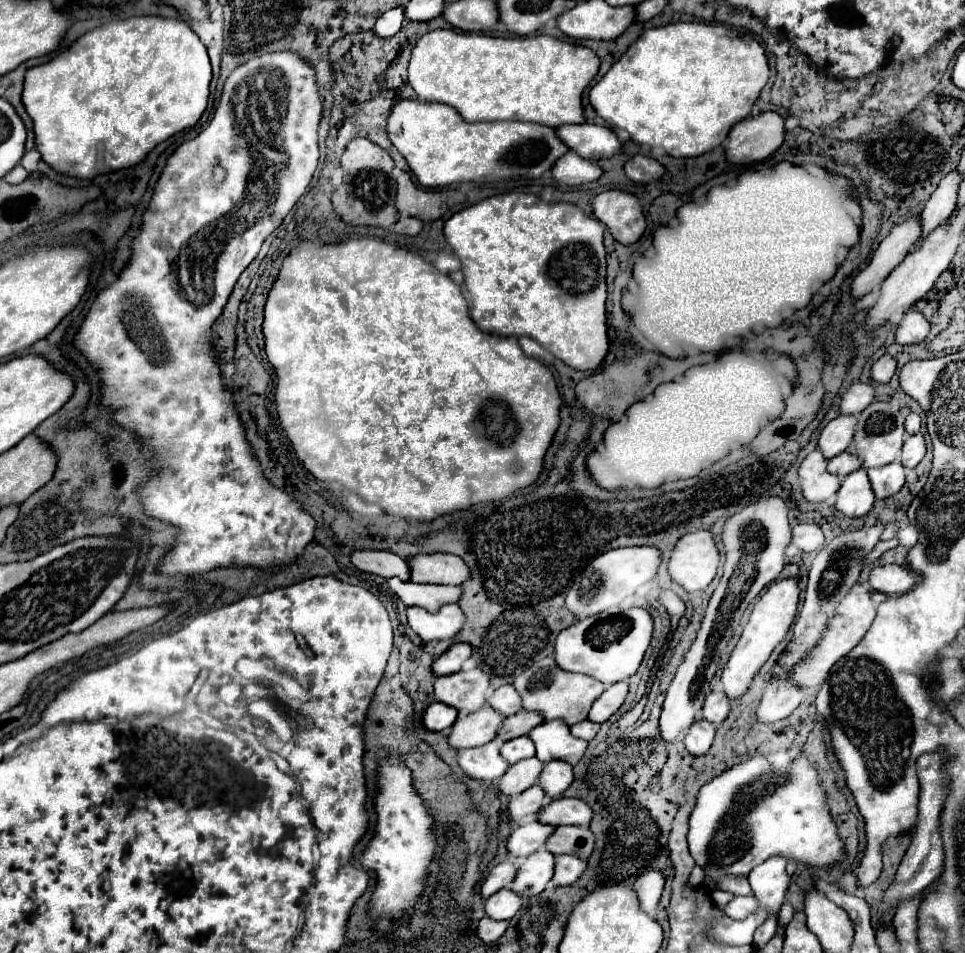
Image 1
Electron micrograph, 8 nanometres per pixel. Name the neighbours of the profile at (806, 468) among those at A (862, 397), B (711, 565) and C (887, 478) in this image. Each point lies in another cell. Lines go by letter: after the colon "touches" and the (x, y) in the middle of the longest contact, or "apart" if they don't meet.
A: apart
B: apart
C: apart

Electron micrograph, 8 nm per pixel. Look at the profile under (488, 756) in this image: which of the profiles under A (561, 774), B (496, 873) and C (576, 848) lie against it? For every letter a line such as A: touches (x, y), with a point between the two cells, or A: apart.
A: apart
B: apart
C: apart

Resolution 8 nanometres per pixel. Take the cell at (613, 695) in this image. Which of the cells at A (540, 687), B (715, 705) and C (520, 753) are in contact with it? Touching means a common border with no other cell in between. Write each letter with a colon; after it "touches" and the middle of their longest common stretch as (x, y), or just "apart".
A: touches (594, 701)
B: apart
C: apart

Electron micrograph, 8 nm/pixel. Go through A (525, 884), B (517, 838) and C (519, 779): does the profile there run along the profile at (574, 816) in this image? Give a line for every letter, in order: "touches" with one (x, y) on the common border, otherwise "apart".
A: apart
B: touches (545, 823)
C: apart

